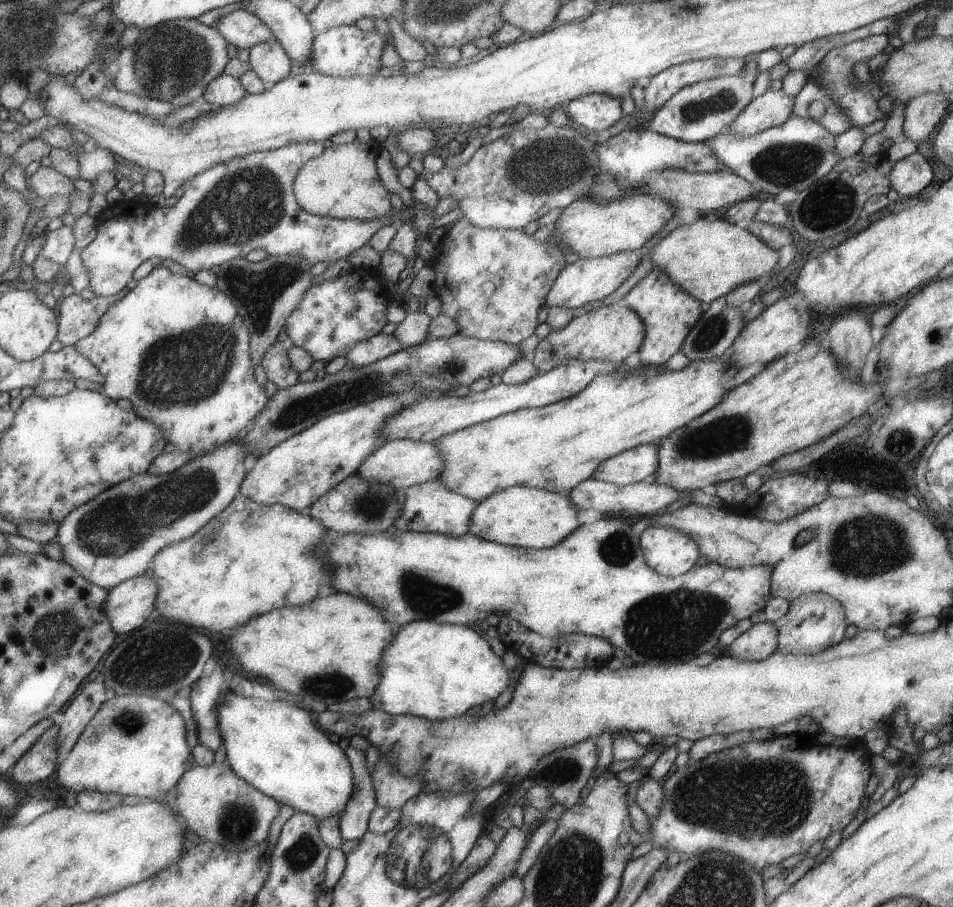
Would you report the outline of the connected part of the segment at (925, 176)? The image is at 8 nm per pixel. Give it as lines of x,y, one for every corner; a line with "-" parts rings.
916,152
895,162
890,173
891,188
904,199
919,194
934,178
932,166

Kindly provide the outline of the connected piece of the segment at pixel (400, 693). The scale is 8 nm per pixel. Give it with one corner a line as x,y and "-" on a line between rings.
432,620
410,622
398,628
394,640
386,646
380,662
380,682
374,694
368,698
374,709
391,715
416,715
428,720
456,718
474,706
482,706
488,700
496,700
512,684
510,670
504,666
486,638
462,625
438,624

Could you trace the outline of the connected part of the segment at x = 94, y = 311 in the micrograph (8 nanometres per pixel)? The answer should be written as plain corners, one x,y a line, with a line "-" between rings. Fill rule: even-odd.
130,287
109,297
95,297
84,300
80,293
60,299
59,329
57,339
63,345
75,345
78,340
96,330
98,320
114,302
124,298

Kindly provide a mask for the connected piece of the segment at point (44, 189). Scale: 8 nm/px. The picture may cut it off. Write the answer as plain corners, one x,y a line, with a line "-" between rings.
43,165
32,176
25,178
32,195
41,196
48,199
51,196
66,196
75,189
74,181
63,174
60,174
54,167
44,167

